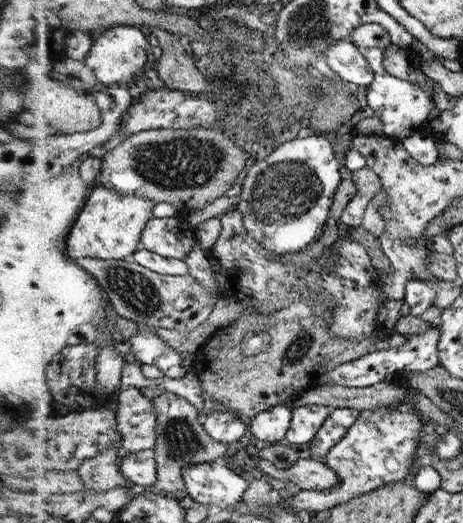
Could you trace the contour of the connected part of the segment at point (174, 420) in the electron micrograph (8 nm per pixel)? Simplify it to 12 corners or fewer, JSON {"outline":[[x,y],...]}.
{"outline":[[178,394],[152,400],[160,416],[154,489],[188,491],[188,464],[223,461],[237,445],[206,431]]}

